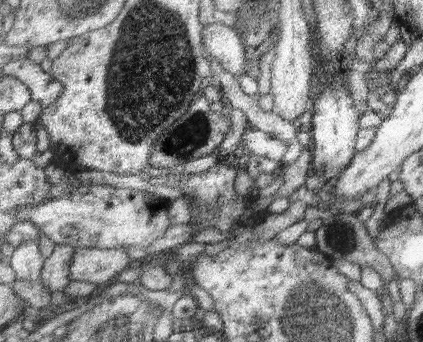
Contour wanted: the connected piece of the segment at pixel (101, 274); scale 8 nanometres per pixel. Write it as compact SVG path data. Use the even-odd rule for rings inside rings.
M77 248L69 272L73 281L93 283L102 288L113 283L122 270L129 269L139 258L129 254L128 249Z

